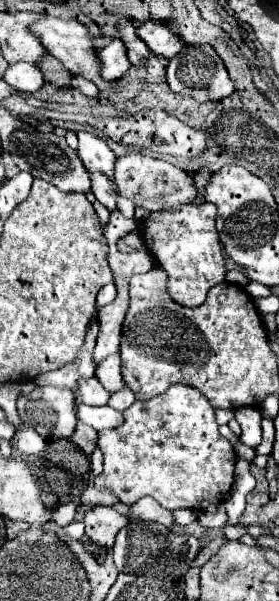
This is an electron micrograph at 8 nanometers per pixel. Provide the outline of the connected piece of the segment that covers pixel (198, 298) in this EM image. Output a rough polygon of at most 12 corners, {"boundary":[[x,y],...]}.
{"boundary":[[216,206],[142,220],[176,304],[198,308],[224,282]]}

